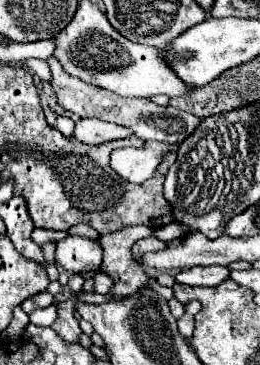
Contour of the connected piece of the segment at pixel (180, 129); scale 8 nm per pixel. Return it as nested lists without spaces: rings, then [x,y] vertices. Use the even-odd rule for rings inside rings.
[[[55,58],[47,60],[49,68],[51,68],[51,90],[57,98],[57,104],[75,114],[77,118],[97,118],[103,122],[113,122],[125,128],[131,128],[135,136],[139,136],[141,140],[159,140],[159,142],[169,142],[169,144],[179,144],[183,142],[197,126],[199,126],[199,118],[187,112],[181,112],[173,106],[157,106],[147,98],[121,98],[109,90],[97,88],[93,84],[81,82],[69,74],[65,74],[65,70],[61,70],[61,64]]]

